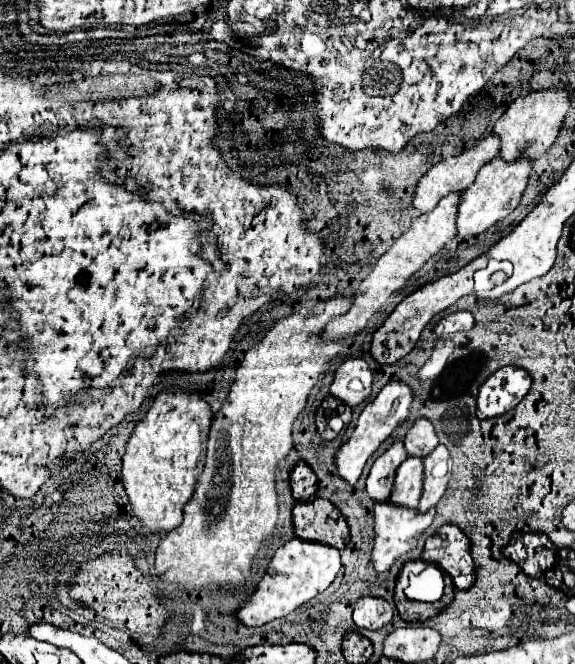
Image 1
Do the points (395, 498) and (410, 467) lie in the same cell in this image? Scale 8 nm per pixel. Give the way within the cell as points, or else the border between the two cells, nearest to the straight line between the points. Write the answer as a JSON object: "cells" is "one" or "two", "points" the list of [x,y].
{"cells":"one","points":[[406,485]]}

